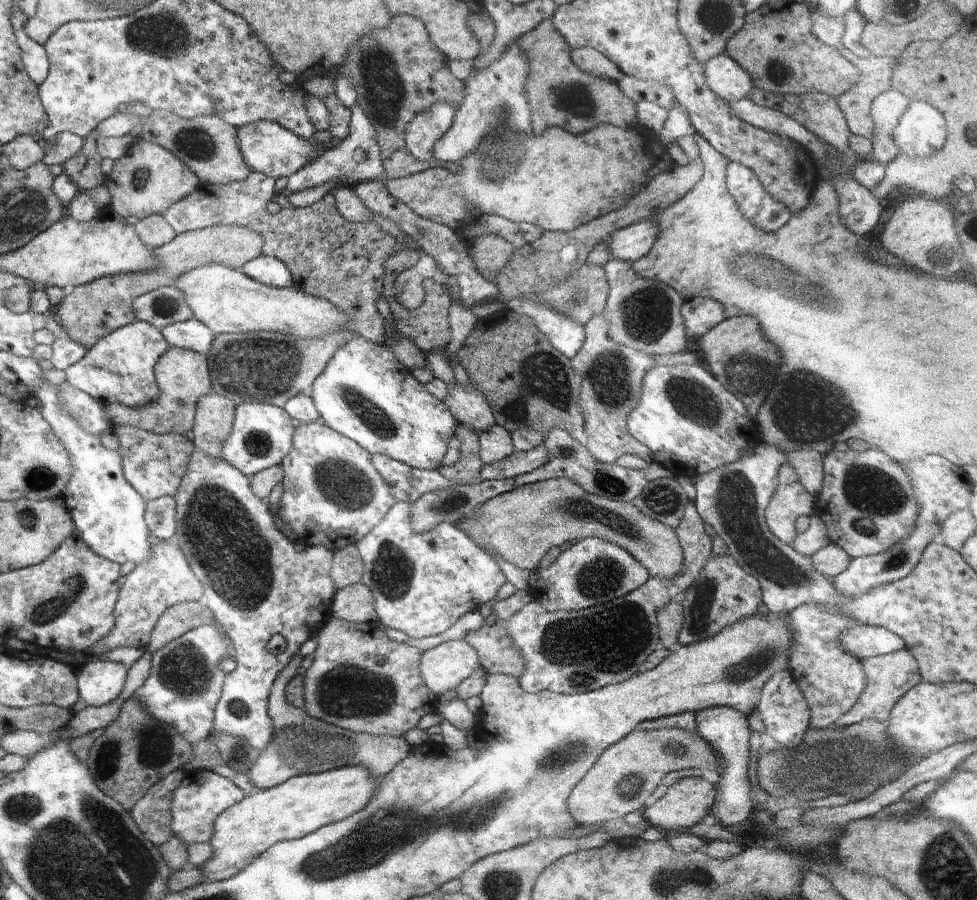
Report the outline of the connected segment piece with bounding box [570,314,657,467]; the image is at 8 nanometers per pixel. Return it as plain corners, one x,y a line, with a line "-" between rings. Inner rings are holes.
600,314
600,318
592,318
588,320
584,326
585,339
582,348
570,359
572,368
577,372
579,379
582,380
580,384
579,401
584,418
584,431
586,440
584,442
586,450
592,454
591,460
599,467
607,467
610,464
615,464
616,460
624,454
630,456
639,456
642,460
650,463
653,460
650,449
646,448
642,442
638,442
634,436
630,436
628,432
628,424
626,420
627,414
630,414
632,408
638,406
638,396
642,390
642,378
644,374
656,366
655,356
639,350
630,348
630,344
621,344
612,340
608,336
608,318

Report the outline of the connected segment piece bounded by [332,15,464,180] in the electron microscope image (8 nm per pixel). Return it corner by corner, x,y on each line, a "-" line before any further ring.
394,15
386,28
376,28
350,46
348,60
343,62
344,71
332,79
334,85
346,76
354,80
358,92
355,104
374,126
388,180
409,177
430,168
430,164
422,164
408,152
406,130
408,124
431,108
436,100
452,104
454,108
460,106
464,84
450,72
448,63
449,59
432,44
421,20
412,15

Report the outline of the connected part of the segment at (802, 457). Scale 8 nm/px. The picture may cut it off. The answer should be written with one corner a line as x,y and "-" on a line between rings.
816,451
788,452
788,464
796,470
802,486
813,496
817,496
822,488
824,478
823,455

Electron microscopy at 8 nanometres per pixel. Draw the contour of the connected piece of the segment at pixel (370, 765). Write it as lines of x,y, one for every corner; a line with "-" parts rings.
296,654
288,662
288,666
278,674
272,685
268,714
273,718
274,736
270,744
261,750
258,760
250,766
246,773
248,780
260,789
268,789
282,784
285,780
298,775
314,774
330,769
352,764
362,764
370,772
370,776
380,778
388,772
392,772
398,762
402,762
411,745
404,737
388,737
386,735
374,736
370,733
358,733
344,730
340,727
328,724
328,722
312,718
306,711
292,706
286,698
286,687
290,679
301,672
302,656

